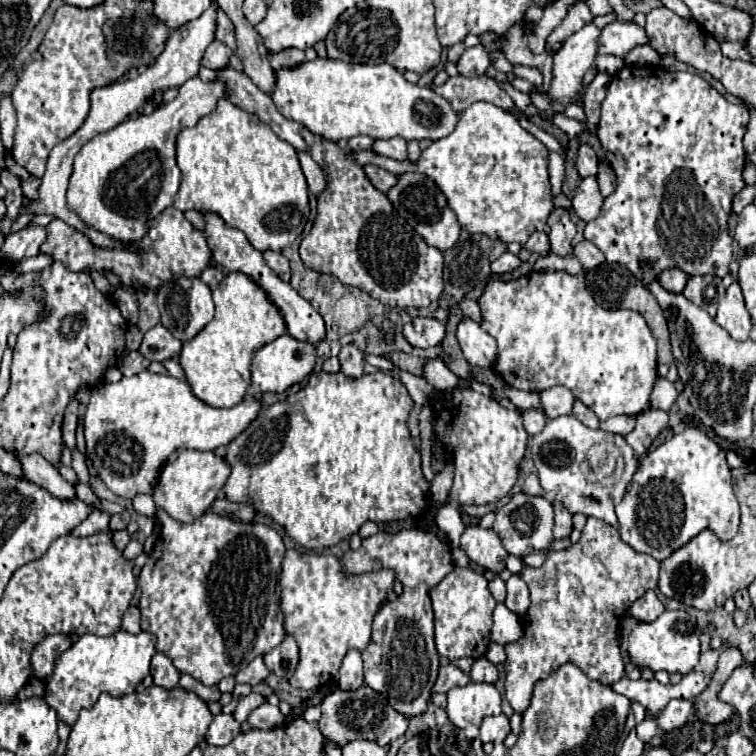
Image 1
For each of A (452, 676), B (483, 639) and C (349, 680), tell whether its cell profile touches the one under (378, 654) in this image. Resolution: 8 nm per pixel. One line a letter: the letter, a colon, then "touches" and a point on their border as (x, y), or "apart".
A: touches (435, 679)
B: touches (433, 610)
C: touches (362, 667)

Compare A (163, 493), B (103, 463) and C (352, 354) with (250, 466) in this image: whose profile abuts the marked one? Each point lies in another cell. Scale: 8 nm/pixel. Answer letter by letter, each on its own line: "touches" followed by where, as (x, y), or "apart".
A: touches (229, 473)
B: touches (245, 427)
C: touches (350, 376)

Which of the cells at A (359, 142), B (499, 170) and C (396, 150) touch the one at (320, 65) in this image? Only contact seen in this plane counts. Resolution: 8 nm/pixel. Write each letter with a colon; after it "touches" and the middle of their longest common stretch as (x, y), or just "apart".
A: touches (360, 134)
B: touches (450, 132)
C: touches (391, 138)

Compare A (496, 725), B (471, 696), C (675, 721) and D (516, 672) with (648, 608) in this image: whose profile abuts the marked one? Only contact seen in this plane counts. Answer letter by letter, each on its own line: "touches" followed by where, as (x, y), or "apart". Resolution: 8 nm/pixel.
A: apart
B: apart
C: apart
D: touches (637, 599)

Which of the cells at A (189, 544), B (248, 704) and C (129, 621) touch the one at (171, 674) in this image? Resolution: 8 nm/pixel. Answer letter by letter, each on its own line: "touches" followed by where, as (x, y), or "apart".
A: touches (170, 660)
B: apart
C: apart

